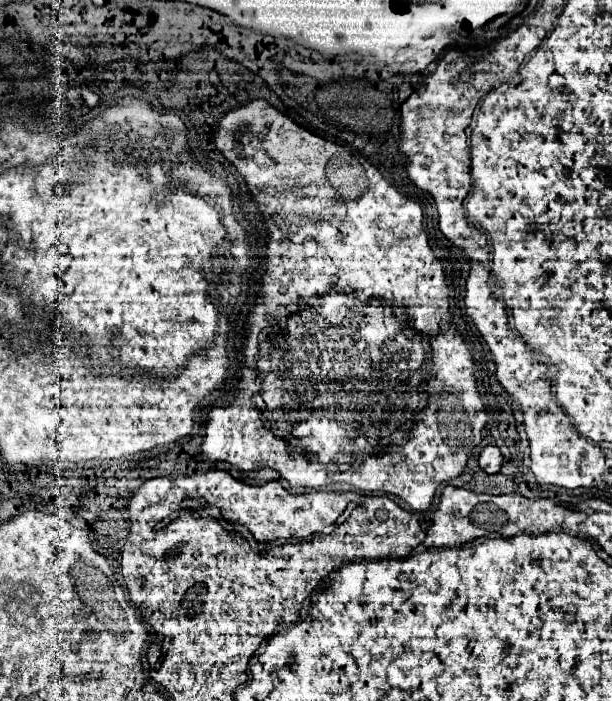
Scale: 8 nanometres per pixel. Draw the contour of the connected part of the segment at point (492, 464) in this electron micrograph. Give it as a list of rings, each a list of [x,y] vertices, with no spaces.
[[[485,446],[481,456],[479,456],[479,466],[487,472],[487,474],[497,474],[501,470],[501,464],[503,464],[503,456],[499,452],[497,446]]]

